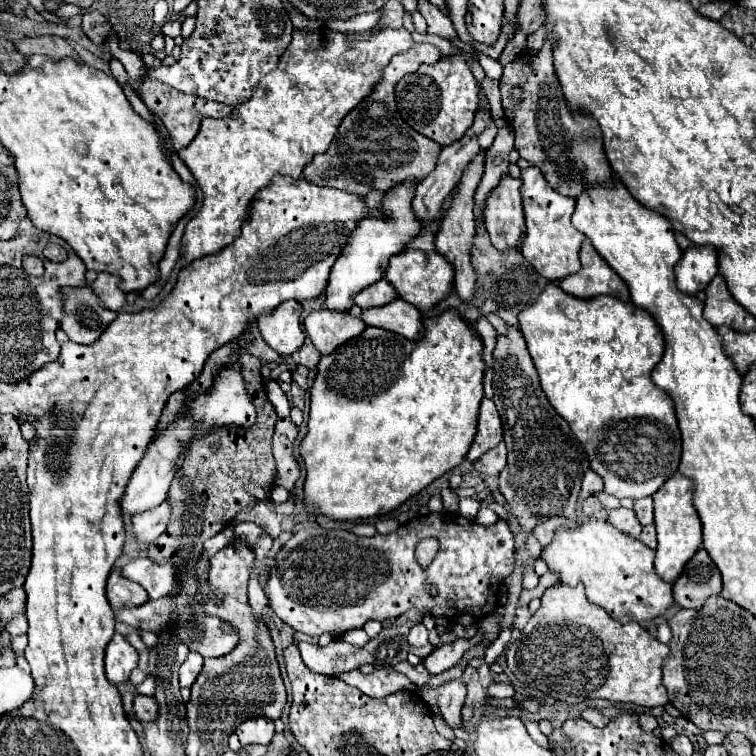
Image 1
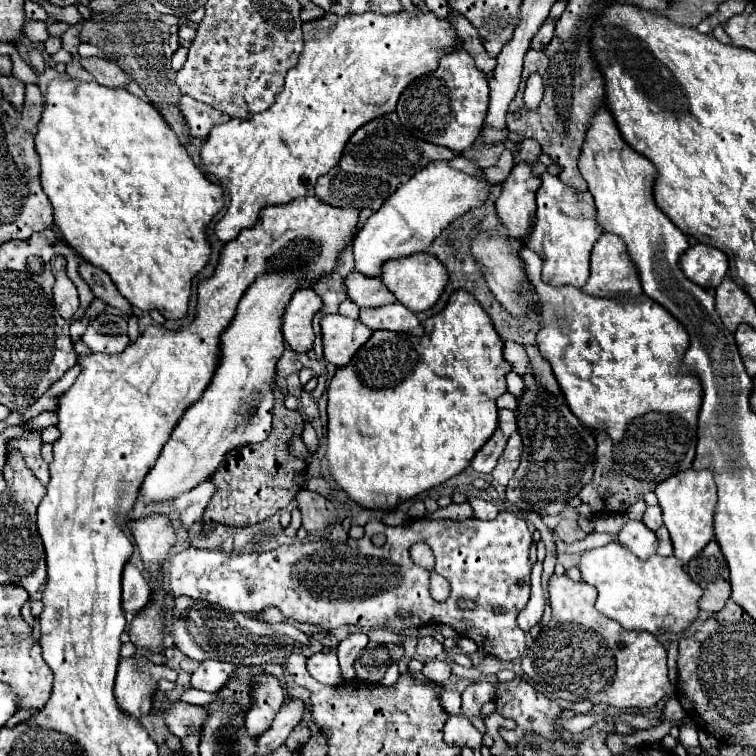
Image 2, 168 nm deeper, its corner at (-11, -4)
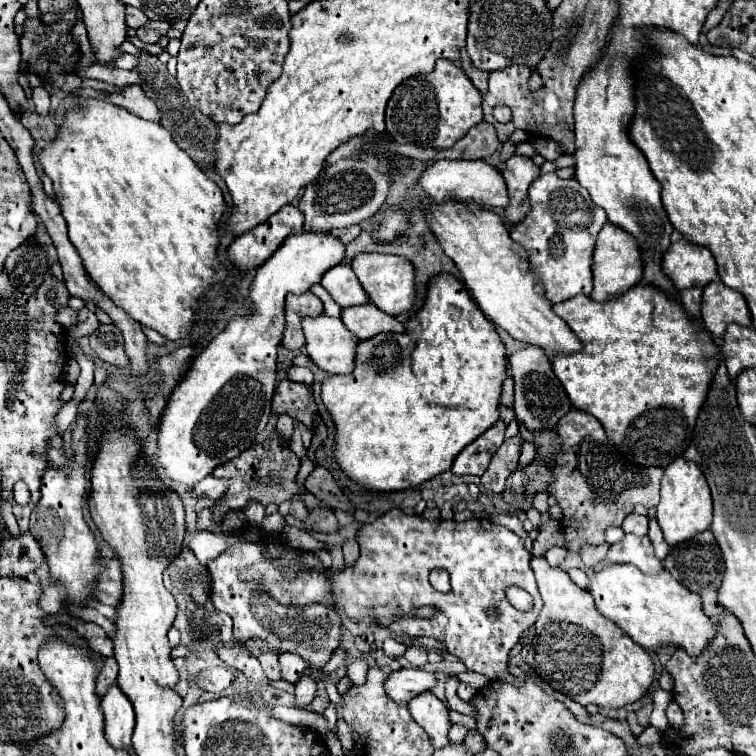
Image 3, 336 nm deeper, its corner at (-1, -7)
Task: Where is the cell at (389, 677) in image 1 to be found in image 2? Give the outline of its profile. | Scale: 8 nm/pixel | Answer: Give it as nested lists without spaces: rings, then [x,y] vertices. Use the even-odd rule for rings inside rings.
[[[316,653],[316,655],[312,655],[306,661],[306,667],[308,667],[308,673],[312,677],[316,677],[324,685],[338,685],[338,683],[346,681],[344,675],[342,675],[342,671],[340,671],[338,661],[334,659],[334,655]]]

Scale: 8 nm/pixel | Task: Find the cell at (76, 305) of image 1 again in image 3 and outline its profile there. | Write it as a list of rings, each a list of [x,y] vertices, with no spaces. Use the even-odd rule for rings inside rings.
[[[102,324],[94,334],[90,334],[90,348],[98,358],[116,368],[128,366],[128,356],[124,352],[122,332],[114,324]]]

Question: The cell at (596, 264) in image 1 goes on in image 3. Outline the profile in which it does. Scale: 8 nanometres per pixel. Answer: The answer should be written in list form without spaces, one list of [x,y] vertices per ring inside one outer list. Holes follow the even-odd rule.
[[[606,222],[598,234],[592,272],[594,272],[594,290],[592,290],[590,298],[598,300],[598,302],[620,296],[628,288],[632,288],[642,278],[642,256],[638,254],[638,244],[634,242],[634,238],[630,238],[626,234],[626,230],[614,226],[612,222]]]

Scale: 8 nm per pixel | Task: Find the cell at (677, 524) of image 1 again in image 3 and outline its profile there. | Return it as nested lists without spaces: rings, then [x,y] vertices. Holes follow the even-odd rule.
[[[676,458],[670,466],[666,466],[660,492],[662,492],[660,494],[662,498],[660,498],[660,504],[656,506],[656,518],[664,532],[664,540],[670,546],[674,546],[682,540],[688,540],[688,538],[696,536],[698,532],[704,532],[710,528],[712,496],[710,496],[710,488],[708,488],[704,474],[700,472],[700,468],[694,462],[690,462],[686,458]]]

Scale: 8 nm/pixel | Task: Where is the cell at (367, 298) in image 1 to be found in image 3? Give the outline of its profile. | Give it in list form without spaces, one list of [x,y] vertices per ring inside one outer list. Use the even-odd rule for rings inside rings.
[[[346,262],[330,268],[322,276],[320,284],[328,290],[328,294],[334,298],[334,302],[340,308],[358,306],[358,304],[366,304],[368,302],[366,292],[362,290],[356,274],[352,272],[352,268]]]

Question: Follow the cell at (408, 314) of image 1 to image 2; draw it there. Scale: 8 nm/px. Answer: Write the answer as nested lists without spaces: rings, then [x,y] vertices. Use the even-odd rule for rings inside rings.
[[[390,303],[376,309],[360,309],[360,321],[368,325],[372,331],[386,329],[398,333],[416,333],[422,331],[422,325],[416,313],[408,311],[402,303]]]

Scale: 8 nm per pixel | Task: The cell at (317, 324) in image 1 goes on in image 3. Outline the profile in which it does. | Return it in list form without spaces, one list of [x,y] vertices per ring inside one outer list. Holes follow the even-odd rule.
[[[320,314],[302,320],[306,352],[310,360],[328,374],[350,374],[354,370],[358,338],[346,330],[340,318]]]

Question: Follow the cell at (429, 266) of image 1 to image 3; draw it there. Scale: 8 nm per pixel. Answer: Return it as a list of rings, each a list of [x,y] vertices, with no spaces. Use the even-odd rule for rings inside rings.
[[[358,254],[350,262],[354,274],[358,276],[368,300],[390,316],[398,316],[412,308],[414,302],[414,266],[394,254]]]

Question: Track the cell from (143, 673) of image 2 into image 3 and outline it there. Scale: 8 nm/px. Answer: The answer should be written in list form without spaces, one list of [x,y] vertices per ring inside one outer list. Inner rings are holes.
[[[114,684],[100,702],[104,712],[104,736],[114,748],[130,748],[134,730],[134,708],[124,692]]]

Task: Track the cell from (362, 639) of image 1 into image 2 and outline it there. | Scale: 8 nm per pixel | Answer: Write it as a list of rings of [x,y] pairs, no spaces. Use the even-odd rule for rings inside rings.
[[[352,633],[348,635],[344,641],[340,641],[338,645],[338,661],[340,667],[344,671],[344,677],[354,679],[354,669],[352,669],[352,661],[356,659],[356,655],[368,645],[368,637],[364,633]]]

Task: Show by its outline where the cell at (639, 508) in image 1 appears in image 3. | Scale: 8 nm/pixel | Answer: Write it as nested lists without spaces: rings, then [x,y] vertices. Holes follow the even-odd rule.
[[[628,514],[622,524],[622,530],[636,534],[636,536],[644,536],[648,532],[648,518],[640,514]]]

